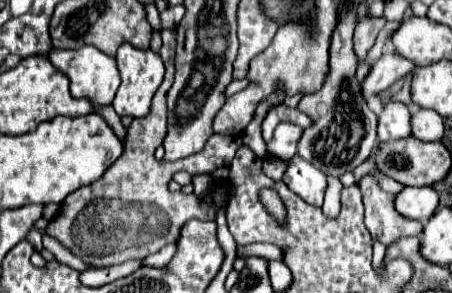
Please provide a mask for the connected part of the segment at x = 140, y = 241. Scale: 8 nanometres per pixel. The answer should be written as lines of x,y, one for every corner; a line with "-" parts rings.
162,31
162,51
160,57
166,68
160,89
152,99
152,115
144,117
144,121
132,121
128,127
128,137
124,143
124,155
116,161
108,171
94,183
70,193
62,205
62,211
56,219
50,221
46,233
56,237
64,247
68,247
76,257
94,267
112,267
124,263
128,259
144,259
156,251
160,251
168,243
176,243
180,237
180,229
190,219
200,221
216,221
220,209
224,209
234,195
230,181
218,183
208,189
202,197
170,193
168,183
172,173
188,171
188,173
212,173
226,163
230,163
242,145
242,139
214,133
206,147
196,155
184,157
174,163
156,161
154,151
166,137
166,93
174,81
174,59
176,48
176,31

